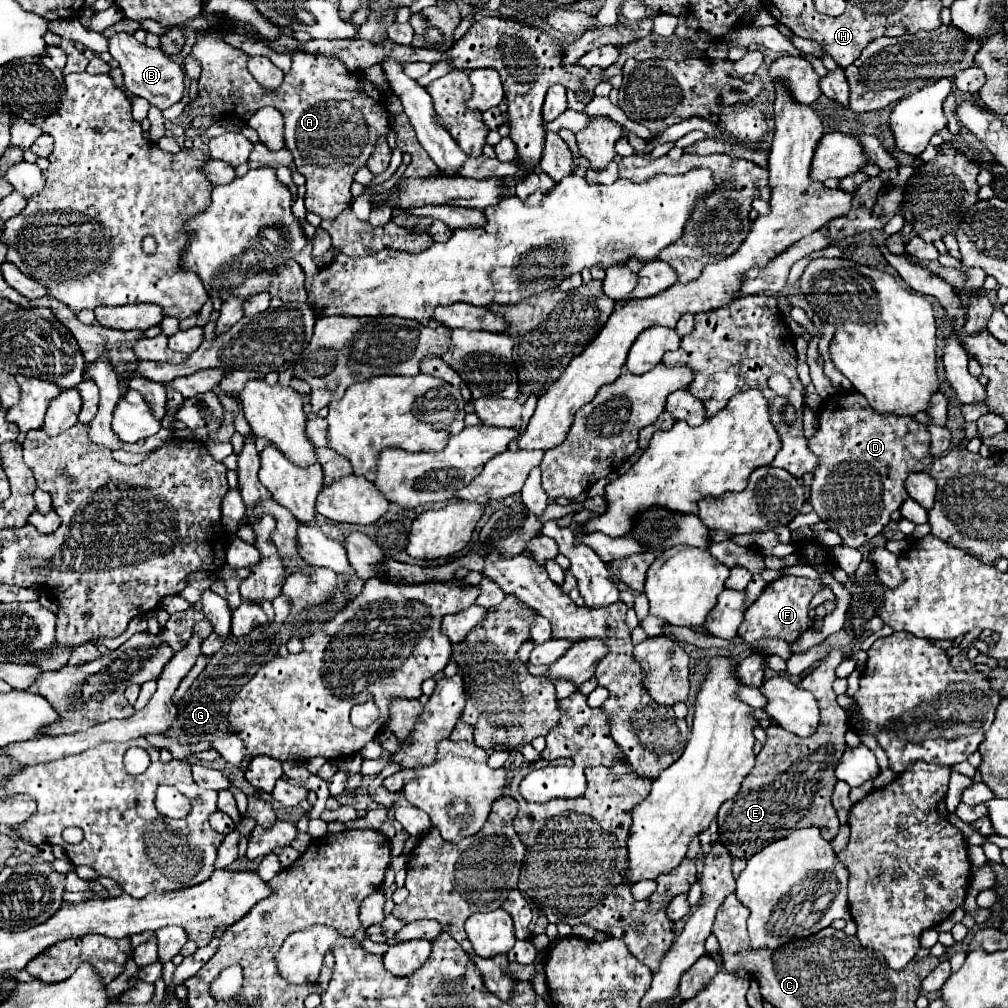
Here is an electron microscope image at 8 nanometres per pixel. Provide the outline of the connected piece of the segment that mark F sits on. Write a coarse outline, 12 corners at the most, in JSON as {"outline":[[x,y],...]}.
{"outline":[[781,576],[747,608],[739,636],[795,642],[821,582]]}

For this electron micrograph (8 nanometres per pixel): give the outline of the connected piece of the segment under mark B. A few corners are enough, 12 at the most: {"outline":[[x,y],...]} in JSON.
{"outline":[[129,32],[109,38],[125,86],[161,110],[183,98],[183,66]]}

